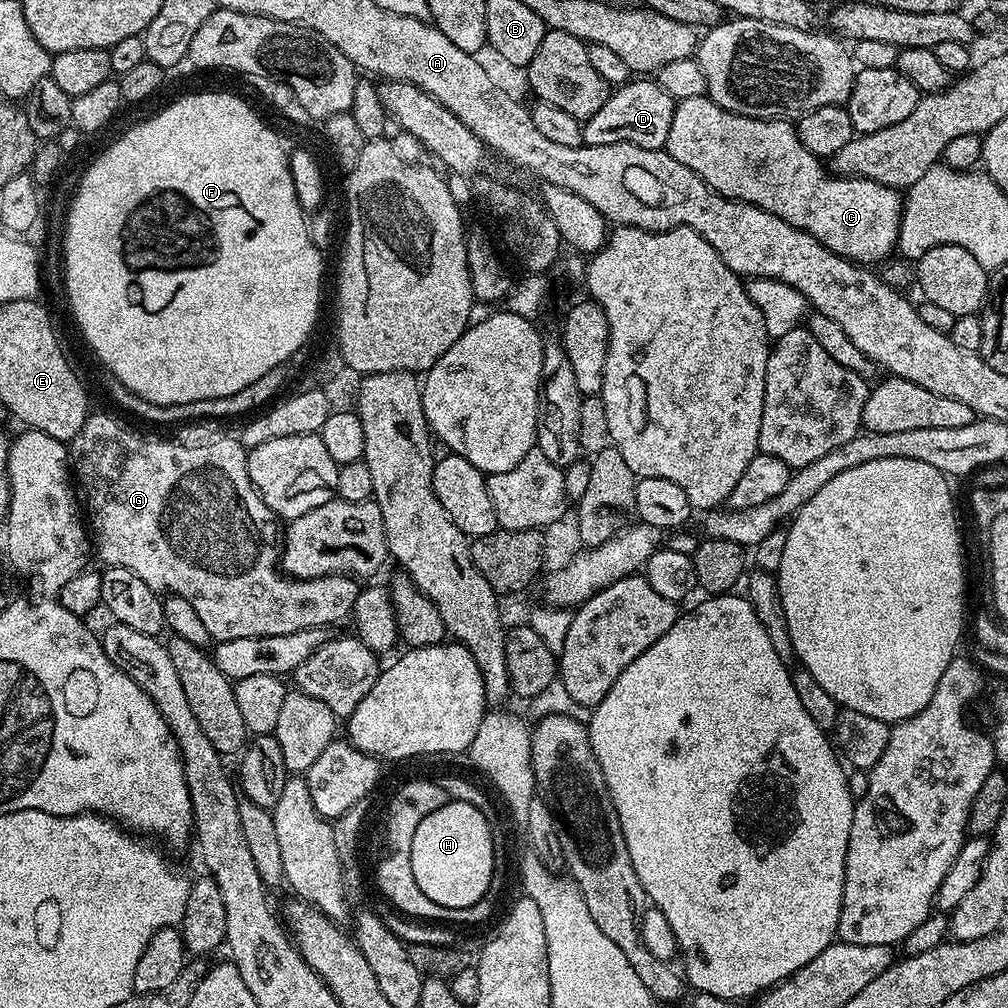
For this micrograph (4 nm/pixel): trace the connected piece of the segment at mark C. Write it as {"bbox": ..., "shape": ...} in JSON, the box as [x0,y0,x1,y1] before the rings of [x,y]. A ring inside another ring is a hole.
{"bbox":[666,95,904,266],"shape":[[[707,95],[686,98],[679,101],[674,110],[666,151],[682,162],[682,166],[694,170],[694,174],[701,176],[720,195],[730,200],[741,200],[744,204],[753,204],[790,222],[790,226],[809,232],[818,243],[857,265],[876,266],[879,260],[887,261],[887,256],[897,251],[900,219],[904,213],[901,193],[857,175],[843,178],[828,176],[829,169],[825,161],[802,146],[795,123],[787,119],[759,120],[736,114],[724,110],[709,100]]]}

